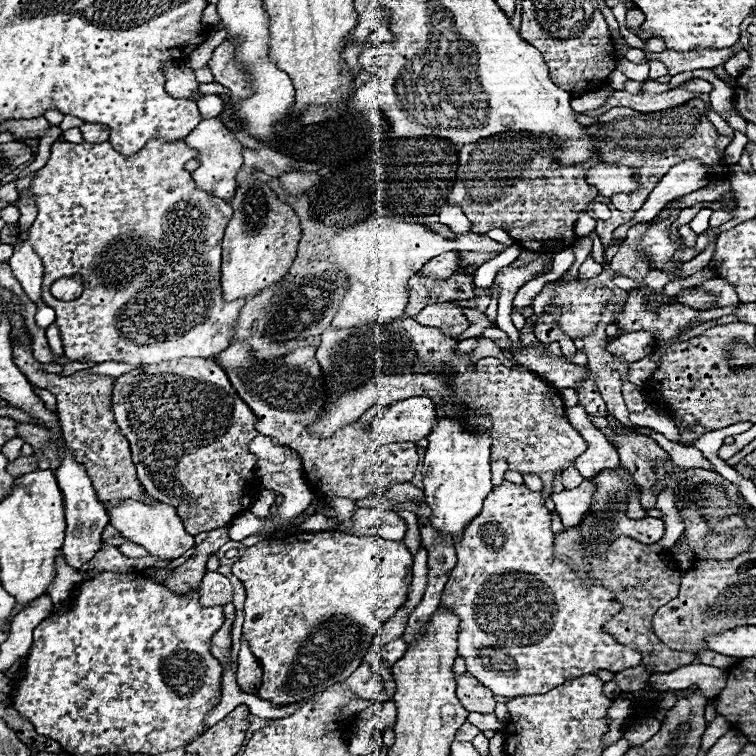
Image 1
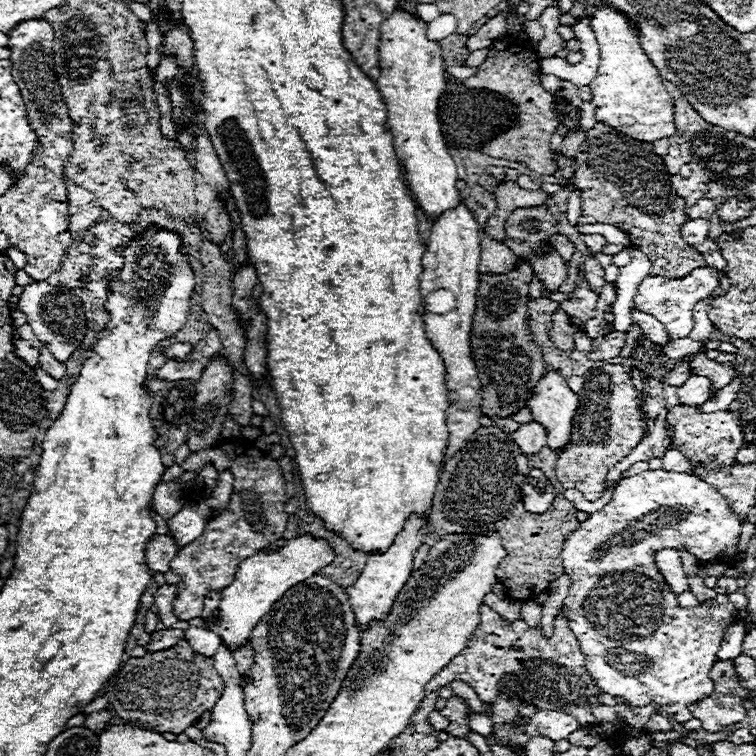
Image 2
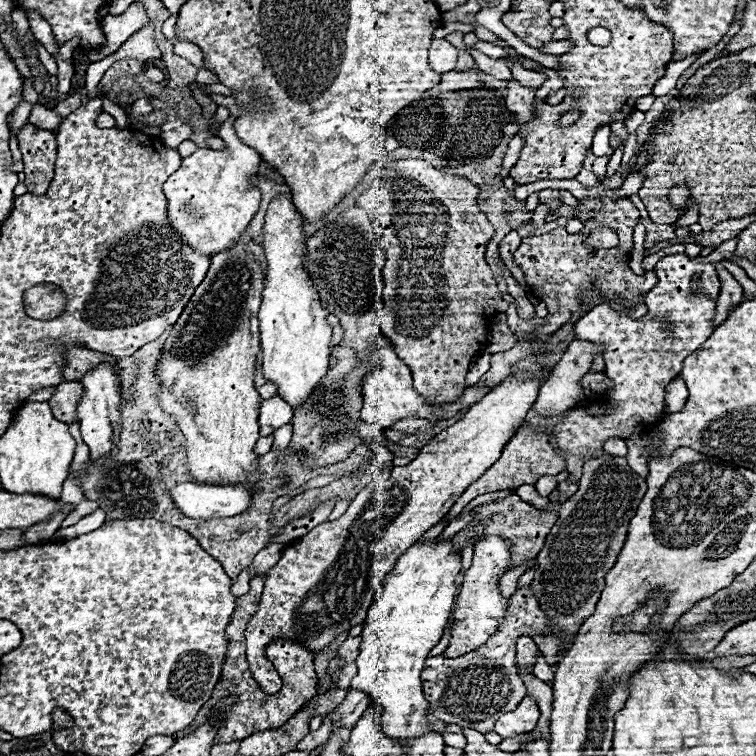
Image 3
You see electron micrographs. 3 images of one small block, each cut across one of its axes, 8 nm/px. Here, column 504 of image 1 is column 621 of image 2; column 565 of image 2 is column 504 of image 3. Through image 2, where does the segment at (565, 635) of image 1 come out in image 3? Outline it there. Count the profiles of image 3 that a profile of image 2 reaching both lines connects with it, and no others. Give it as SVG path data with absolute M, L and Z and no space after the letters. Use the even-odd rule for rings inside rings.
M488 536L478 542L478 546L474 548L472 566L468 568L464 582L462 582L462 590L458 594L458 604L456 604L456 614L454 614L456 622L452 624L452 632L450 632L452 636L450 636L448 648L444 650L444 656L448 658L464 656L472 652L474 648L482 646L484 640L488 640L490 634L494 634L494 630L498 628L508 608L508 600L504 600L498 592L498 580L506 572L508 560L510 560L508 540L500 540L498 536Z

